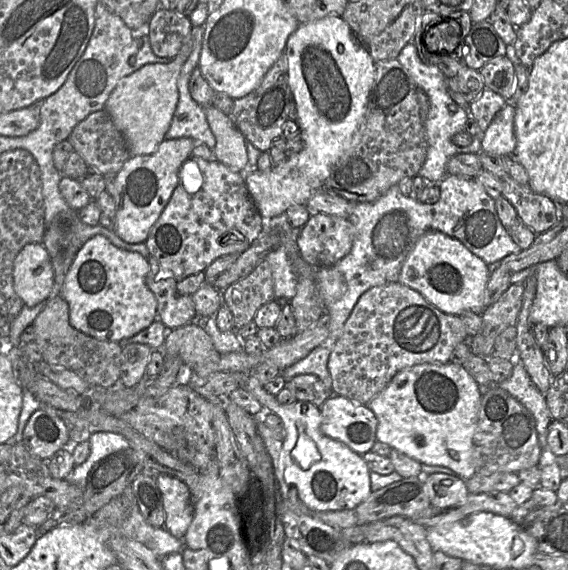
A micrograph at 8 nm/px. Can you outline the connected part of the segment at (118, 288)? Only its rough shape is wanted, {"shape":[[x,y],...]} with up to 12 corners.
{"shape":[[102,235],[60,293],[72,327],[117,343],[157,320],[148,261]]}

